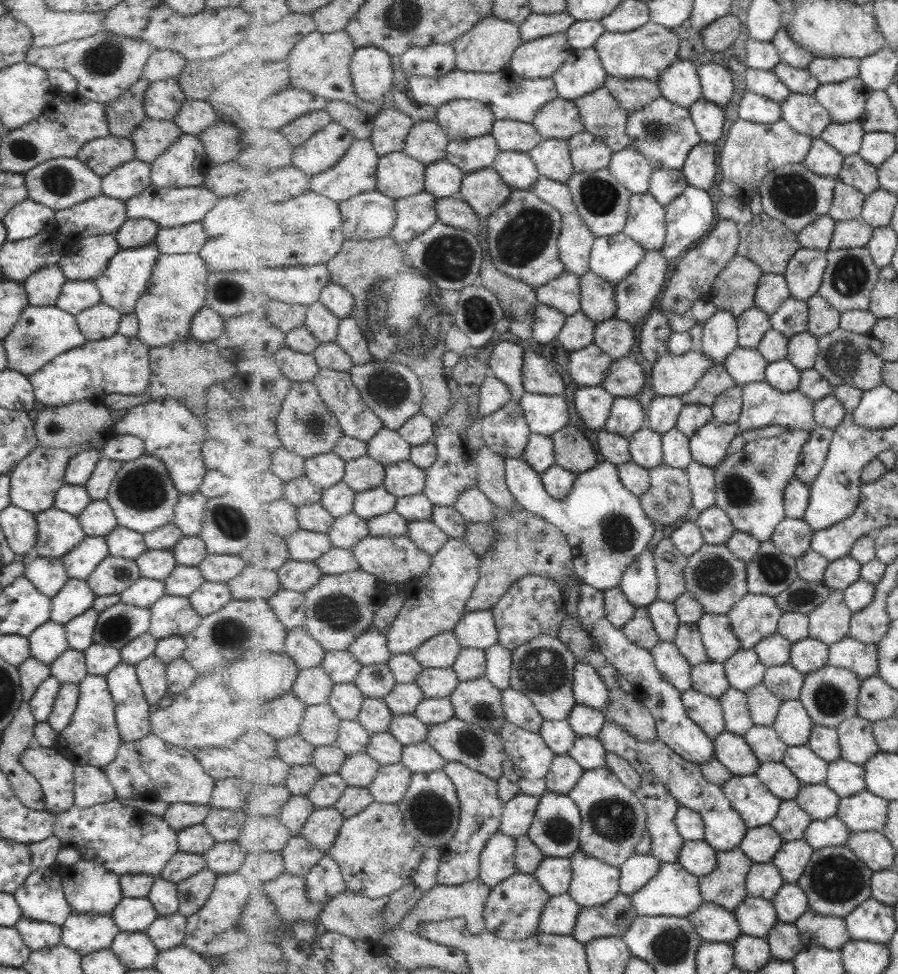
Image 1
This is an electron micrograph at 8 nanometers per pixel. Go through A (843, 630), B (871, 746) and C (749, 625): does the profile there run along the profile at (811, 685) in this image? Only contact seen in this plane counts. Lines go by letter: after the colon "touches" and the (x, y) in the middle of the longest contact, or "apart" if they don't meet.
A: apart
B: touches (846, 718)
C: apart

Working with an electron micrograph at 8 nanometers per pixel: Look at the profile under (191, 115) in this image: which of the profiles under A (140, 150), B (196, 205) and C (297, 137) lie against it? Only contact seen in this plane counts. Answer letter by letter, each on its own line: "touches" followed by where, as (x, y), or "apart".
A: touches (176, 126)
B: apart
C: apart

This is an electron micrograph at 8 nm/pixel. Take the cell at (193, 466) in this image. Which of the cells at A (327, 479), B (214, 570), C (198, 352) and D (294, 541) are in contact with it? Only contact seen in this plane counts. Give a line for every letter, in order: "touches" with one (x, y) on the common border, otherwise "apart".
A: apart
B: apart
C: touches (170, 399)
D: apart

